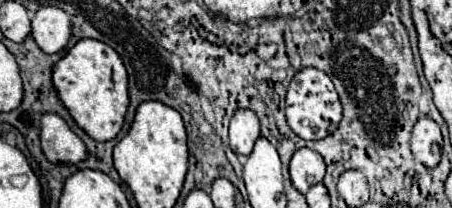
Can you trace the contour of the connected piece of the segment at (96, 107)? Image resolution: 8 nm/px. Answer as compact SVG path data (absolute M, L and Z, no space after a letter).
M92 38L78 40L52 68L52 84L74 122L92 140L106 142L118 136L128 110L128 74L114 48Z

